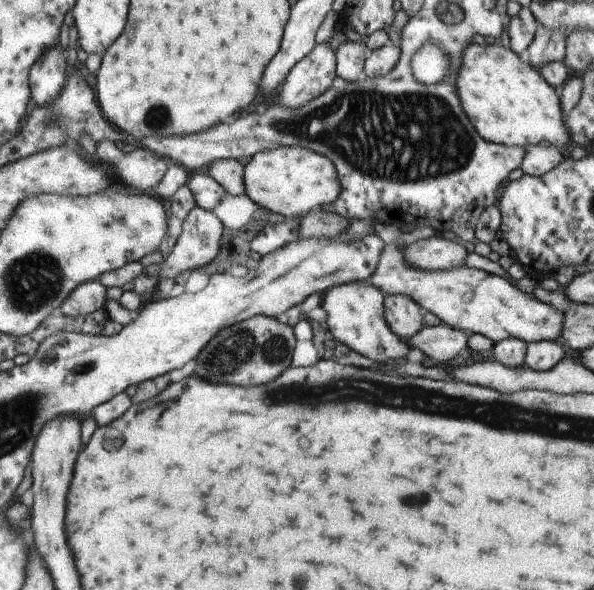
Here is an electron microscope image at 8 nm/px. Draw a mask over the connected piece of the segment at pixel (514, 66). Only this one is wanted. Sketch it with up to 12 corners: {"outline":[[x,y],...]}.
{"outline":[[498,41],[461,52],[455,91],[483,141],[569,143],[555,90]]}

